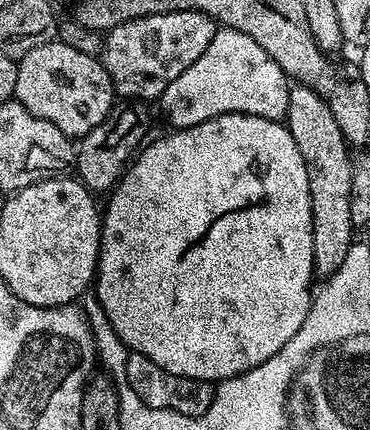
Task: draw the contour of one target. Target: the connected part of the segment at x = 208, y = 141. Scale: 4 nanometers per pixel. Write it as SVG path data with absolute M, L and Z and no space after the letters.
M221 113L219 117L213 117L204 123L196 123L187 129L167 132L158 142L143 148L133 158L132 164L127 168L122 180L118 182L109 197L110 206L107 209L105 206L102 223L102 247L98 251L98 271L96 274L96 289L98 285L98 292L96 292L96 298L107 313L107 318L111 320L112 327L115 329L115 338L118 341L122 340L127 345L125 347L127 350L144 354L174 377L195 377L201 381L221 383L227 377L235 377L241 373L247 373L249 369L260 367L260 363L272 359L272 355L276 355L276 351L280 351L280 347L284 347L288 343L288 339L292 339L292 335L296 335L296 331L300 331L300 327L310 310L312 300L310 280L315 280L316 277L314 252L312 251L312 207L310 206L310 192L308 191L308 171L302 158L302 152L296 147L290 130L286 128L282 121L269 121L263 117L253 117L247 113Z

